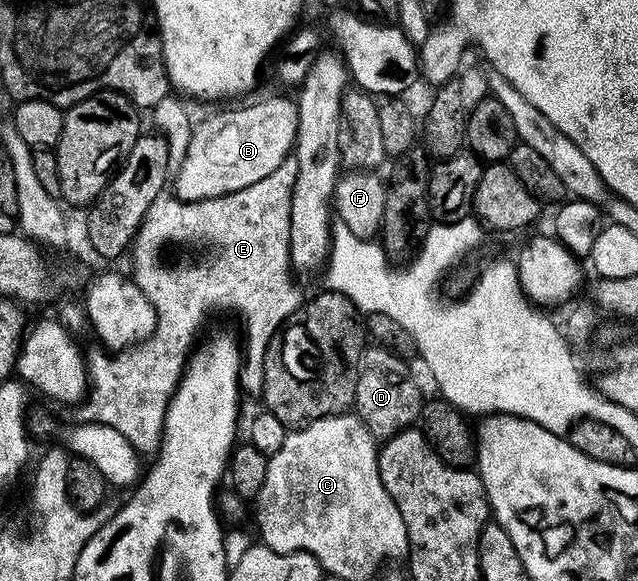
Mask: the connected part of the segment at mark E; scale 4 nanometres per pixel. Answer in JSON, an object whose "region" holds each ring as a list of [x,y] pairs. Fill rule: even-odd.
{"region":[[[292,152],[288,155],[281,165],[277,166],[273,170],[272,174],[269,174],[266,178],[261,178],[258,182],[253,182],[250,186],[245,186],[242,190],[237,190],[230,192],[227,195],[219,195],[217,198],[203,199],[196,201],[184,201],[180,200],[177,196],[169,192],[162,192],[151,202],[144,220],[137,232],[137,235],[131,245],[131,262],[133,264],[133,272],[131,272],[132,282],[138,286],[139,290],[143,292],[145,298],[149,300],[151,306],[153,306],[156,312],[156,328],[150,337],[141,343],[138,343],[128,349],[111,353],[107,351],[102,345],[94,344],[89,350],[86,349],[85,359],[86,359],[86,369],[89,375],[89,387],[88,392],[79,407],[74,409],[75,416],[74,419],[78,423],[85,422],[97,422],[103,425],[111,426],[115,430],[119,431],[134,449],[141,454],[145,452],[151,452],[150,454],[156,453],[159,448],[159,444],[163,437],[163,424],[164,416],[167,413],[168,403],[171,401],[171,396],[175,392],[176,386],[179,384],[179,380],[183,375],[183,370],[186,367],[186,363],[190,357],[193,350],[194,344],[196,343],[195,336],[202,326],[207,313],[213,312],[215,310],[233,310],[239,312],[241,316],[241,322],[243,324],[243,330],[245,332],[245,344],[243,343],[243,359],[239,369],[239,385],[240,389],[244,393],[251,393],[258,395],[263,388],[264,384],[264,358],[267,353],[268,346],[274,341],[274,336],[277,328],[291,315],[296,313],[303,302],[303,297],[293,280],[295,278],[294,271],[291,267],[291,243],[290,239],[290,223],[292,222],[292,194],[293,186],[296,185],[298,173],[298,163],[295,154]],[[169,244],[197,244],[199,246],[207,246],[209,248],[214,248],[207,256],[203,257],[198,264],[189,264],[187,266],[179,266],[173,268],[167,266],[163,262],[161,256],[165,247]]]}

